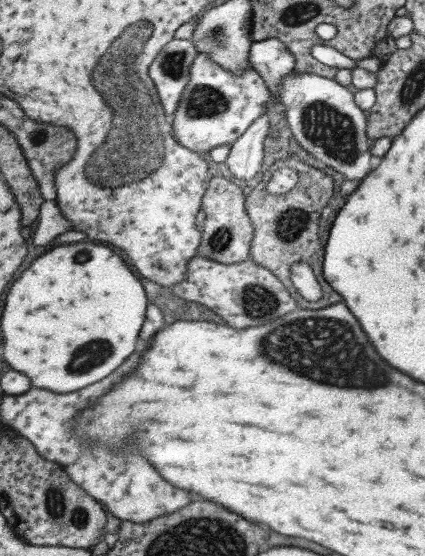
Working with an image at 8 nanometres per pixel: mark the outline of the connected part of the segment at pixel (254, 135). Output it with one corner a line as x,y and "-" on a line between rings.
270,114
258,117
249,130
241,136
230,149
225,164
234,181
249,181
262,170
264,162
264,143
272,128

